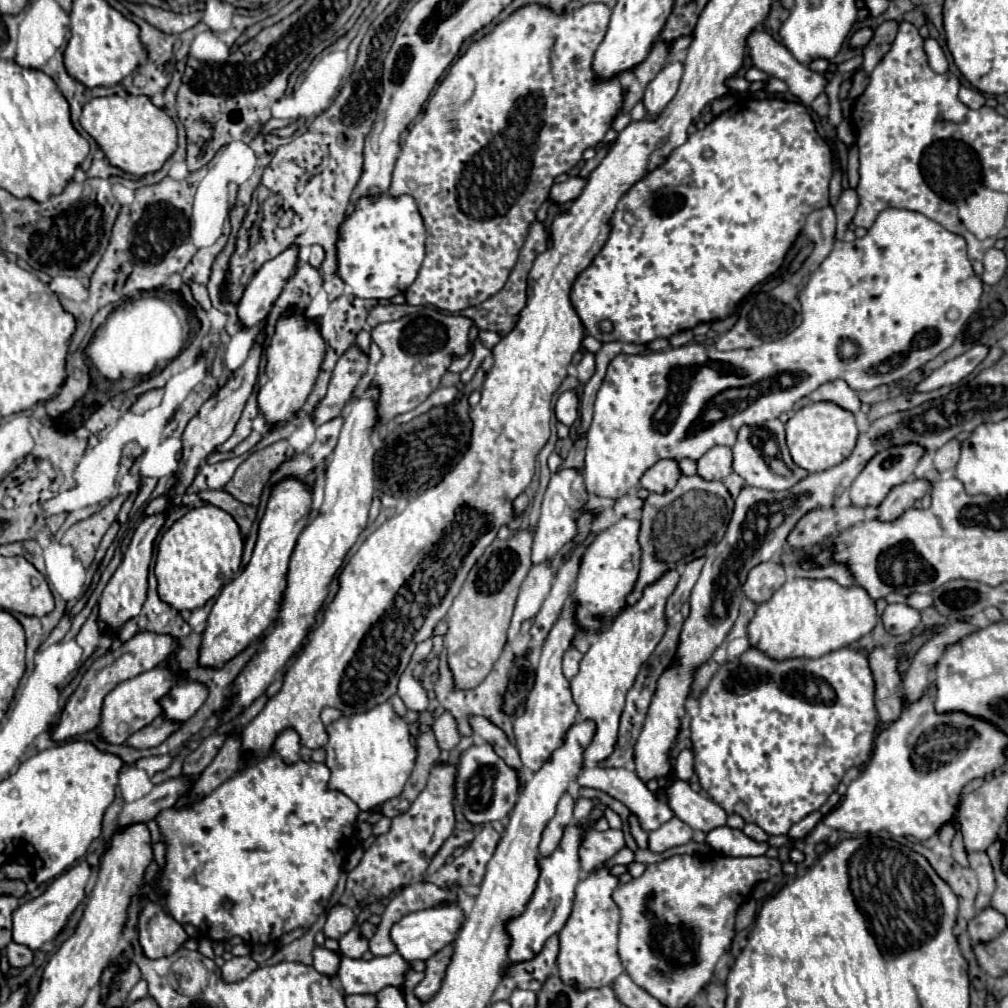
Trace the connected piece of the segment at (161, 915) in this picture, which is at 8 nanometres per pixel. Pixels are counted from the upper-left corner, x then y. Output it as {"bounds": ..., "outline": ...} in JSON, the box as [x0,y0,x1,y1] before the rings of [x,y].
{"bounds":[139,897,187,959],"outline":[[[163,897],[145,905],[139,915],[139,945],[149,959],[161,959],[177,953],[187,941],[185,929],[167,913]]]}

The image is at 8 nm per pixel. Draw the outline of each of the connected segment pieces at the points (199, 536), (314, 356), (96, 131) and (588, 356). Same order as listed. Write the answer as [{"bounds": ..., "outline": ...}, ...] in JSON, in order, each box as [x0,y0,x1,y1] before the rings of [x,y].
[{"bounds":[155,505,243,609],"outline":[[[215,505],[191,509],[165,531],[157,547],[155,575],[161,601],[175,609],[203,607],[241,567],[243,535],[235,519]]]},{"bounds":[257,307,325,423],"outline":[[[289,307],[277,321],[275,333],[265,349],[267,355],[267,383],[259,389],[257,401],[259,401],[259,411],[263,413],[267,423],[283,423],[301,409],[301,405],[307,401],[319,371],[321,363],[325,359],[325,341],[321,337],[319,325],[311,321],[303,311]]]},{"bounds":[79,95,177,177],"outline":[[[143,95],[95,97],[83,105],[79,123],[99,143],[111,165],[137,177],[159,171],[177,149],[177,129],[173,119]]]},{"bounds":[577,353,595,383],"outline":[[[585,353],[585,357],[581,359],[581,363],[577,365],[577,379],[581,383],[589,381],[589,377],[595,373],[595,355],[593,353]]]}]

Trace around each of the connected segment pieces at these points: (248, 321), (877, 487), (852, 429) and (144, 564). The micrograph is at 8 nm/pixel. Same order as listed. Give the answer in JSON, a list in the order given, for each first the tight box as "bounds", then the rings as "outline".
[{"bounds":[237,245,299,327],"outline":[[[289,245],[285,253],[277,255],[273,261],[267,261],[255,273],[257,277],[253,277],[251,283],[247,285],[237,309],[239,321],[245,327],[255,325],[269,315],[287,281],[295,275],[297,261],[299,261],[299,247]]]},{"bounds":[849,443,925,507],"outline":[[[917,443],[893,445],[893,447],[877,453],[865,465],[865,469],[859,473],[859,477],[853,481],[853,485],[849,489],[849,495],[851,495],[853,505],[857,505],[857,507],[865,507],[865,505],[877,507],[895,485],[903,485],[909,479],[913,479],[913,471],[915,471],[915,467],[917,467],[917,463],[921,461],[923,455],[925,455],[925,449],[921,445],[917,445]]]},{"bounds":[785,401,859,473],"outline":[[[831,401],[811,403],[795,411],[795,415],[785,423],[785,431],[787,431],[787,445],[793,461],[799,467],[807,469],[809,473],[825,471],[829,467],[839,465],[843,459],[847,459],[855,449],[857,435],[859,435],[855,425],[855,415]]]},{"bounds":[99,511,169,629],"outline":[[[169,511],[145,517],[145,521],[141,521],[141,525],[135,529],[133,539],[123,555],[121,565],[117,567],[115,575],[111,577],[111,581],[107,583],[107,587],[103,589],[103,595],[99,599],[99,621],[101,625],[105,625],[107,629],[121,629],[123,623],[131,617],[137,617],[137,613],[141,611],[143,603],[145,603],[145,593],[147,593],[147,575],[149,575],[149,565],[153,559],[153,541],[159,535],[165,519],[167,519]]]}]

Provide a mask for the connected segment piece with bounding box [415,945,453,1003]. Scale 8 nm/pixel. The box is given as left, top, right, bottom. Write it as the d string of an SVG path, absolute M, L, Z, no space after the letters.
M453 945L443 947L437 955L433 955L431 959L427 959L427 969L425 969L425 979L415 987L415 995L425 1003L429 1001L441 987L441 981L445 977L449 959L453 953Z

